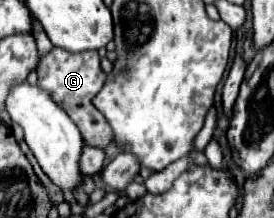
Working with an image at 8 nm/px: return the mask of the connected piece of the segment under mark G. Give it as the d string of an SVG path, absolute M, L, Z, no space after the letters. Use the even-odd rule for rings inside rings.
M53 48L37 66L37 74L39 74L39 88L49 92L53 102L71 116L71 120L81 130L83 140L89 146L107 148L111 144L113 132L111 132L111 126L107 124L107 120L103 118L103 114L93 106L93 96L103 88L105 78L107 78L105 72L101 70L97 52L73 54L63 48Z

